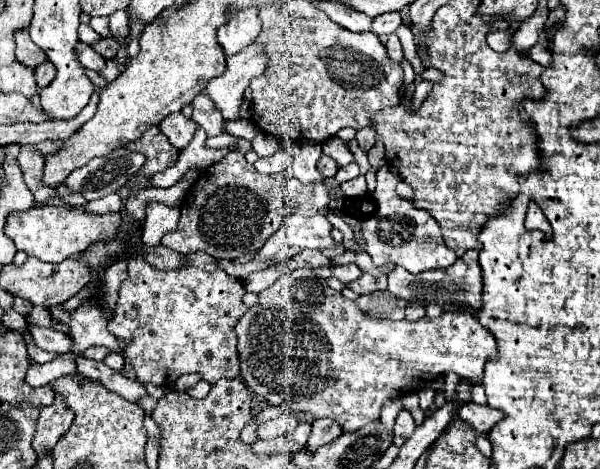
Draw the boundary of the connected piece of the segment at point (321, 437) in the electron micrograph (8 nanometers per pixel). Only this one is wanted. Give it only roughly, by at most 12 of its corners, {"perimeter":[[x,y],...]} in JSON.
{"perimeter":[[319,418],[307,442],[313,452],[335,440],[341,426],[335,420]]}

